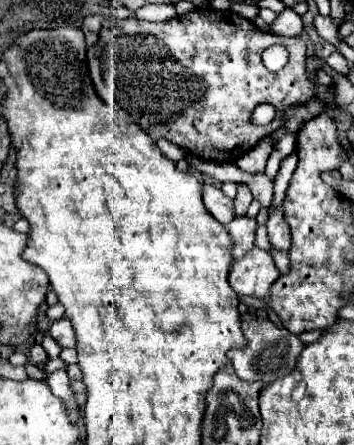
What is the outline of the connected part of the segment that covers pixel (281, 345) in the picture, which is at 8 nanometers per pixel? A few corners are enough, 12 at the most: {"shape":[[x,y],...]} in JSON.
{"shape":[[270,318],[244,324],[230,348],[238,378],[264,382],[294,370],[304,342]]}

